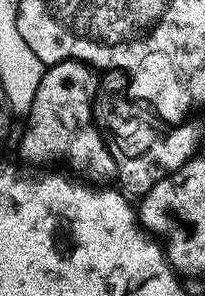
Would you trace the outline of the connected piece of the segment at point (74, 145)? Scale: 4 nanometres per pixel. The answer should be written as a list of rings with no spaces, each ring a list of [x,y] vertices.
[[[57,62],[55,66],[47,66],[42,71],[40,88],[36,88],[36,100],[32,100],[30,113],[25,115],[26,131],[22,134],[22,143],[18,150],[26,162],[42,168],[54,168],[57,162],[63,162],[71,175],[77,176],[87,184],[110,184],[118,177],[118,165],[107,148],[98,125],[94,123],[95,111],[92,107],[96,102],[96,95],[100,89],[99,75],[85,62]]]

